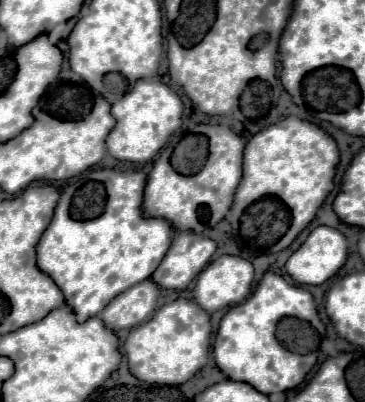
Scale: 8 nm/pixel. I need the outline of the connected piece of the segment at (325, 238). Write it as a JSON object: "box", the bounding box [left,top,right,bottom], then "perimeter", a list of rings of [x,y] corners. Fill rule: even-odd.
{"box":[286,227,348,285],"perimeter":[[[316,227],[302,247],[286,261],[288,275],[302,285],[322,285],[348,259],[346,237],[332,227]]]}

